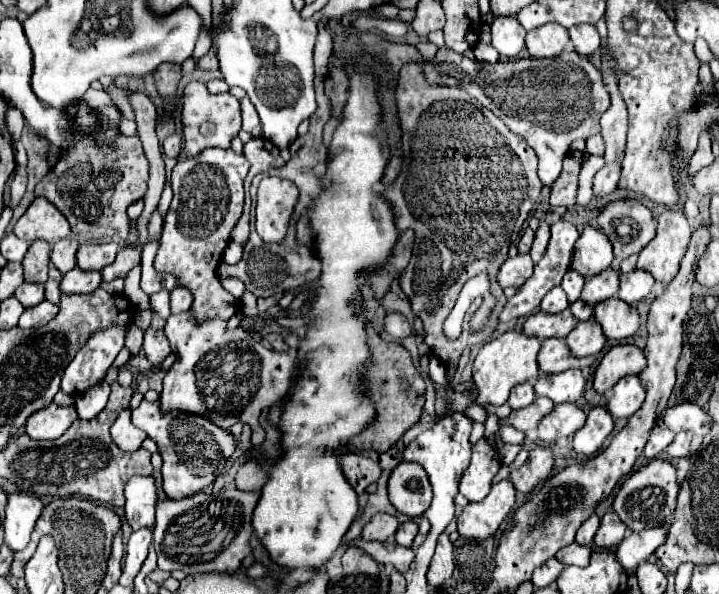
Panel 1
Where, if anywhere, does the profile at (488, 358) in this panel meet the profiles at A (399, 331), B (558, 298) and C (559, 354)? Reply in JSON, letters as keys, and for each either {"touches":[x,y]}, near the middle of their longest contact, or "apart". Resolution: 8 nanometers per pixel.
{"A":"apart","B":"apart","C":{"touches":[537,359]}}

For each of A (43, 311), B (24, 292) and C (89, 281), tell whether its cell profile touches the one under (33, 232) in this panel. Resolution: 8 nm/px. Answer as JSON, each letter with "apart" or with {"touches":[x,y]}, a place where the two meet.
{"A":"apart","B":"apart","C":"apart"}

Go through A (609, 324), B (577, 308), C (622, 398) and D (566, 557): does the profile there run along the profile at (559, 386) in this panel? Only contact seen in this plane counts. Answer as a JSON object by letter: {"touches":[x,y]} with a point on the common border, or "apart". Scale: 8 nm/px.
{"A":"apart","B":"apart","C":"apart","D":"apart"}

